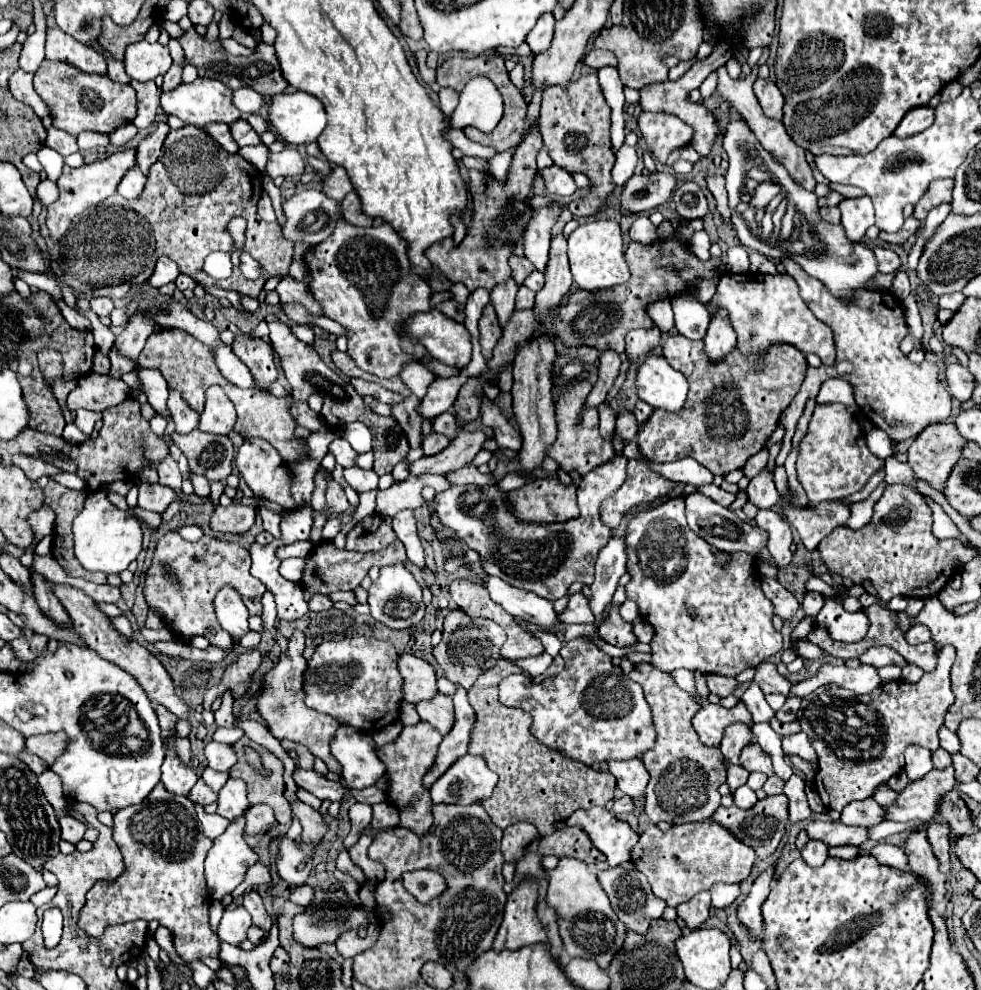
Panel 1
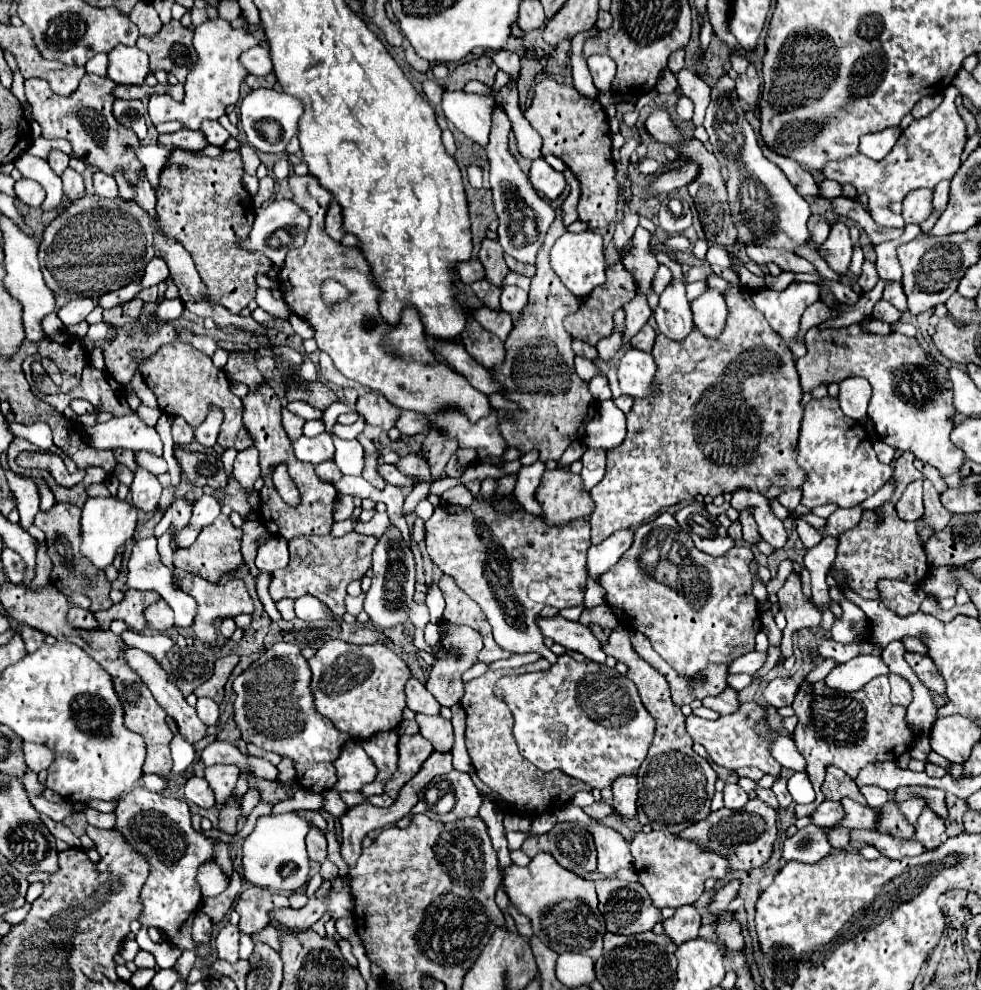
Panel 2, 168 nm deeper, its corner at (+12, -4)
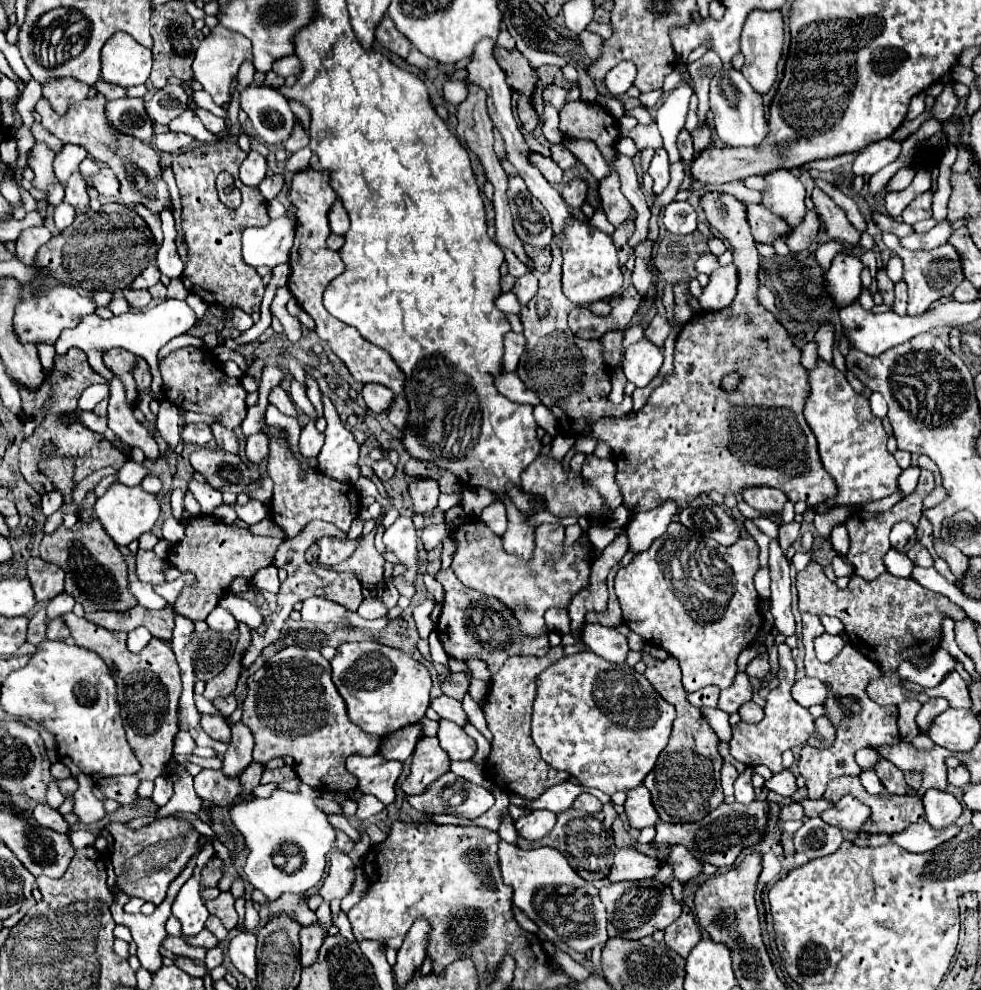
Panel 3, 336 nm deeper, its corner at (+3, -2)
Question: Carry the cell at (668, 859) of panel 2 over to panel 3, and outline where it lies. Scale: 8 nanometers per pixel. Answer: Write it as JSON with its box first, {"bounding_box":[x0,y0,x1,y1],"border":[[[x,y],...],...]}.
{"bounding_box":[669,846,701,882],"border":[[[683,846],[671,848],[669,864],[675,868],[673,878],[677,878],[679,882],[689,882],[701,872],[701,862],[691,852],[687,852],[687,848],[683,848]]]}

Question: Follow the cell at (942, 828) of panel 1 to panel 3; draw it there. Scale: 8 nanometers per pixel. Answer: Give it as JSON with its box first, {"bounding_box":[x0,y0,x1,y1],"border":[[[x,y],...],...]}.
{"bounding_box":[923,788,963,830],"border":[[[937,788],[925,790],[923,804],[925,804],[927,822],[937,830],[953,826],[963,810],[959,800],[953,794],[949,794],[947,790],[937,790]]]}

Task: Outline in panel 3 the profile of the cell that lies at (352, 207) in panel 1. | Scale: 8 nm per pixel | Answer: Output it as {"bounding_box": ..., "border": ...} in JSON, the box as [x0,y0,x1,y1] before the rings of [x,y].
{"bounding_box":[329,200,349,234],"border":[[[335,200],[335,204],[329,210],[329,226],[333,234],[345,234],[349,230],[349,216],[341,200]]]}

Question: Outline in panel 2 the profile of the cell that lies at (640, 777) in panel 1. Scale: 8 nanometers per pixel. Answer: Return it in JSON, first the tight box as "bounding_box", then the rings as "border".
{"bounding_box":[612,776,638,818],"border":[[[618,776],[612,782],[612,792],[614,792],[614,802],[612,806],[616,808],[616,812],[620,812],[622,816],[634,818],[636,816],[636,798],[638,798],[638,784],[636,784],[636,776]]]}

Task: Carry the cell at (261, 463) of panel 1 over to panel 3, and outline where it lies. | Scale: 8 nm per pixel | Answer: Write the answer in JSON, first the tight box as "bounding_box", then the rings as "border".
{"bounding_box":[245,432,269,464],"border":[[[263,432],[251,434],[247,438],[247,446],[245,446],[245,454],[251,462],[259,464],[267,454],[269,454],[269,438]]]}

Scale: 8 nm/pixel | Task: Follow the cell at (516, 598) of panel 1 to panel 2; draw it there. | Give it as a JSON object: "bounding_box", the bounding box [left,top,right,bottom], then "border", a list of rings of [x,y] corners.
{"bounding_box":[538,616,606,662],"border":[[[538,616],[538,628],[544,636],[552,638],[554,642],[562,644],[568,650],[576,650],[584,654],[592,662],[604,662],[606,654],[600,650],[600,642],[592,636],[588,626],[582,626],[580,622],[570,622],[562,616],[544,618]]]}

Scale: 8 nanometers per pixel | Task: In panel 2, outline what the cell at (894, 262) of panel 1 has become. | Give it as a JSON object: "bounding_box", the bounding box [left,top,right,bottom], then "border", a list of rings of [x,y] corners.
{"bounding_box":[858,260,878,290],"border":[[[864,260],[864,264],[862,264],[862,274],[858,276],[858,286],[862,288],[862,290],[872,290],[874,286],[876,286],[876,282],[878,282],[878,272],[876,272],[876,264],[874,262],[870,262],[870,260]]]}

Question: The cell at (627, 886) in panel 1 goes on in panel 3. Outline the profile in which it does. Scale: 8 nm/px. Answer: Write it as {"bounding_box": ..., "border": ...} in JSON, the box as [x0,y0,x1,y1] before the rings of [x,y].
{"bounding_box":[599,880,681,940],"border":[[[639,880],[639,882],[617,882],[599,890],[599,896],[607,910],[609,938],[641,940],[651,936],[655,930],[665,930],[681,914],[681,904],[673,898],[671,886],[659,880]]]}

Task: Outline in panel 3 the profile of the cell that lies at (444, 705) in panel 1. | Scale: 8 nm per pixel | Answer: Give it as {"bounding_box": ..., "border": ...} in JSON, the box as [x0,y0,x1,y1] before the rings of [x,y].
{"bounding_box":[437,720,477,760],"border":[[[439,720],[437,738],[441,742],[441,748],[449,754],[451,760],[471,760],[471,756],[477,752],[475,740],[467,736],[465,730],[453,722]]]}

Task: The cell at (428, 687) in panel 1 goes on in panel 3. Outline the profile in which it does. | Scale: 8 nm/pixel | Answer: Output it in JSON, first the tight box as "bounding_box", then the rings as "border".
{"bounding_box":[431,696,469,726],"border":[[[439,696],[435,700],[431,700],[431,708],[445,720],[451,720],[455,722],[457,726],[465,726],[469,720],[467,720],[467,714],[465,710],[461,708],[461,702],[459,700],[451,700],[449,696]]]}

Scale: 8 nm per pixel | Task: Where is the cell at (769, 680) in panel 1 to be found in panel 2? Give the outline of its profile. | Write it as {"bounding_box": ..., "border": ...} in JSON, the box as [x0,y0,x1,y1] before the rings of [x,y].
{"bounding_box":[762,678,798,708],"border":[[[774,678],[762,690],[762,696],[770,706],[782,708],[782,706],[790,706],[792,704],[796,692],[798,692],[798,684],[792,678]]]}

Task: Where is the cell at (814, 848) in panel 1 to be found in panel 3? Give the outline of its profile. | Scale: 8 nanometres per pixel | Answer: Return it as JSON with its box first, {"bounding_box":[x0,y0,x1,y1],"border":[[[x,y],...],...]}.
{"bounding_box":[793,818,843,858],"border":[[[809,818],[793,836],[795,850],[805,852],[809,858],[821,858],[833,854],[841,842],[843,834],[839,828],[825,824],[821,818]]]}

